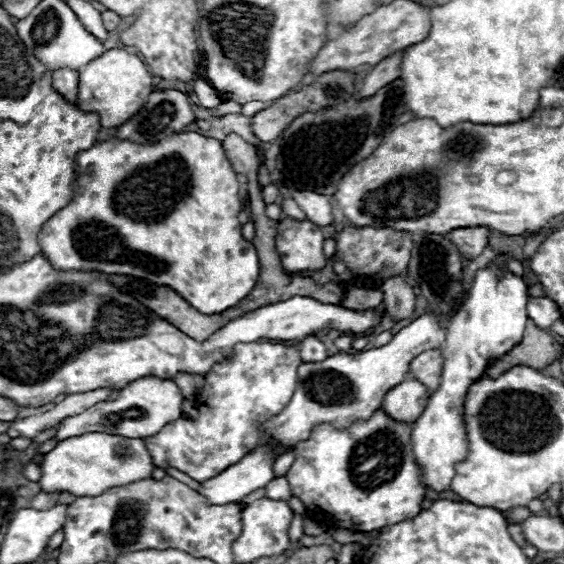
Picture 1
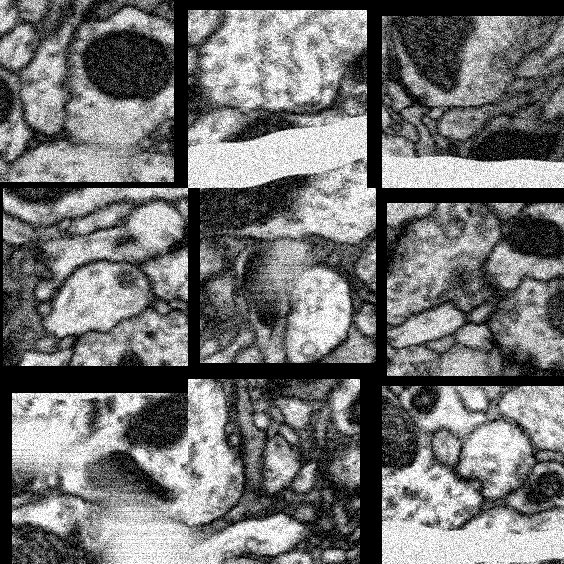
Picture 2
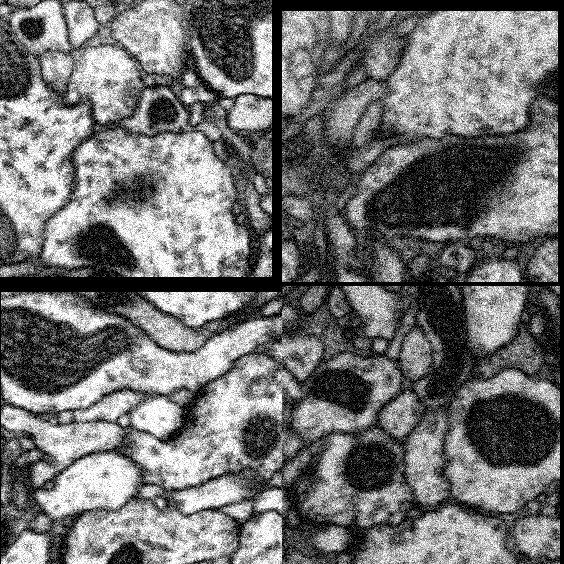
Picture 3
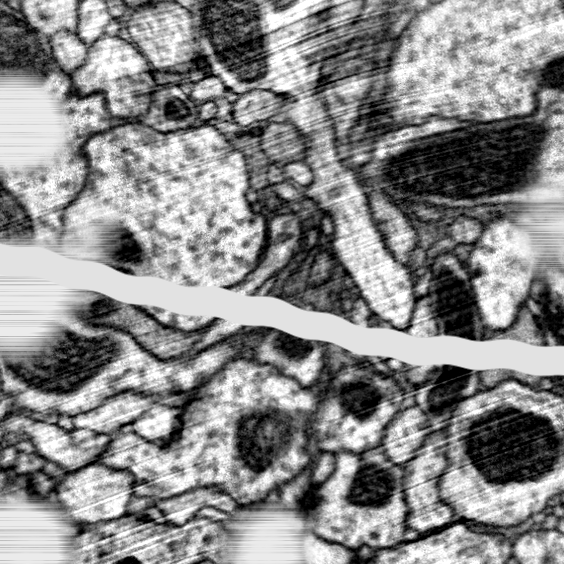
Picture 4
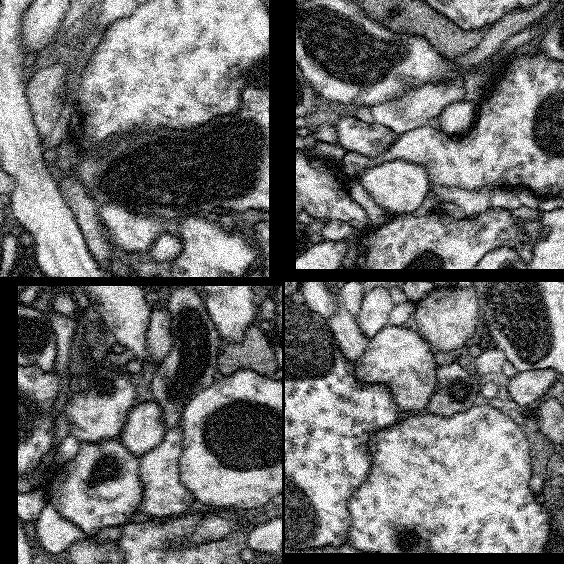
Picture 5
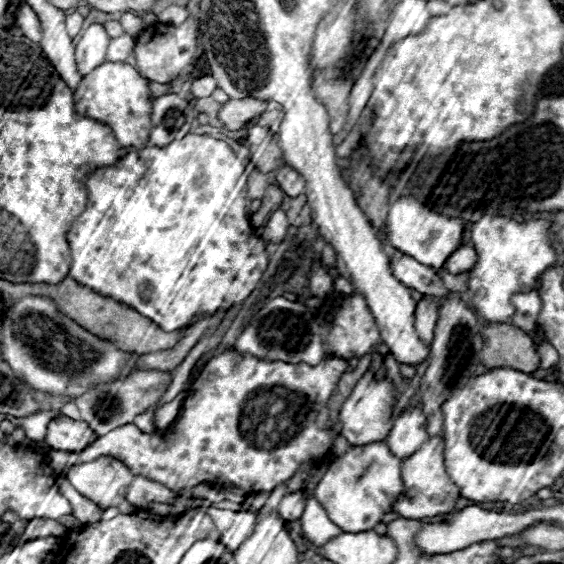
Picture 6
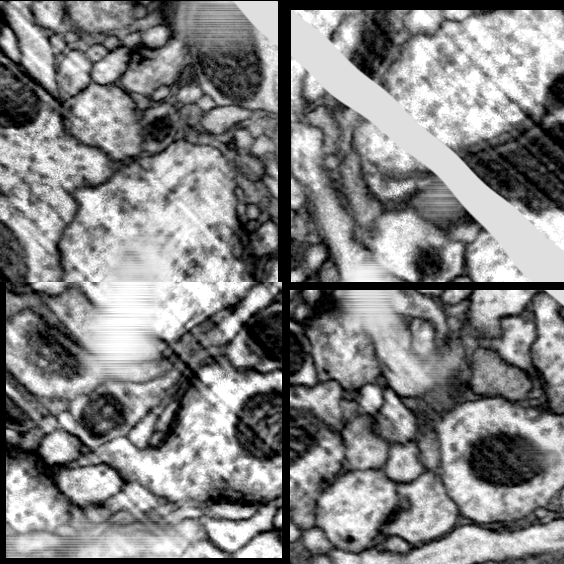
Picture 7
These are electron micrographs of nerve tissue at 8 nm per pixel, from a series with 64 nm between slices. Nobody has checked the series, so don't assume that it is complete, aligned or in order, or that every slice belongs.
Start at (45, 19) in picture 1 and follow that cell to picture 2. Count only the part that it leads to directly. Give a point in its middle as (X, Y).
(434, 404)

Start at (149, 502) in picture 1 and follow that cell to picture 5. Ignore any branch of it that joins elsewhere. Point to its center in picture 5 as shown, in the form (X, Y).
(414, 259)

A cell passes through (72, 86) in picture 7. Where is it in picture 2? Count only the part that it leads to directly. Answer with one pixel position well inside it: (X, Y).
(472, 390)

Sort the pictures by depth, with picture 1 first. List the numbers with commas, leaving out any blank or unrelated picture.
1, 2, 3, 4, 5, 6, 7

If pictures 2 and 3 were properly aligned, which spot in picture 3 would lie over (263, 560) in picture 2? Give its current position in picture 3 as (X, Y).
(279, 354)

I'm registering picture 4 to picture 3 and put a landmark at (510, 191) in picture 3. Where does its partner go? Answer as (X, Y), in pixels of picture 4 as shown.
(517, 168)

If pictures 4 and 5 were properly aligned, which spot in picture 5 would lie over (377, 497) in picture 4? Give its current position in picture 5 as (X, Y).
(116, 477)

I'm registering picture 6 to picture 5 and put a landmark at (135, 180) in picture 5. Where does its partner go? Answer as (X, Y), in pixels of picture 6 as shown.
(430, 186)

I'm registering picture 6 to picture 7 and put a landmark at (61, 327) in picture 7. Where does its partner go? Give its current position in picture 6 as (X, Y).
(67, 318)

